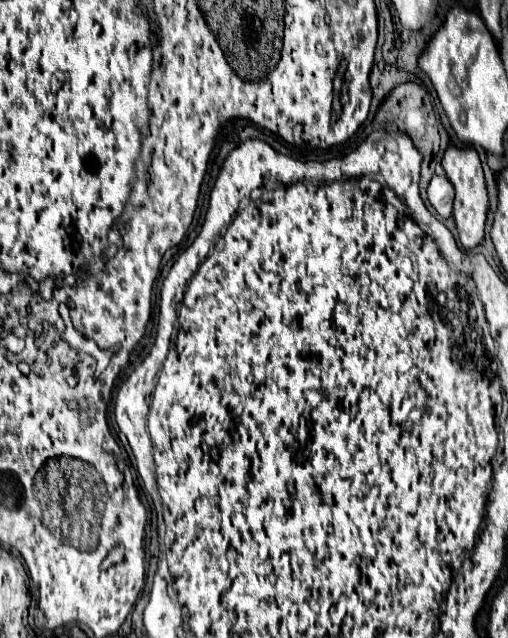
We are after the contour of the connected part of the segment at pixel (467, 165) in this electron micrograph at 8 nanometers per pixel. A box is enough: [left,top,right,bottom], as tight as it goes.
[441,147,489,251]

